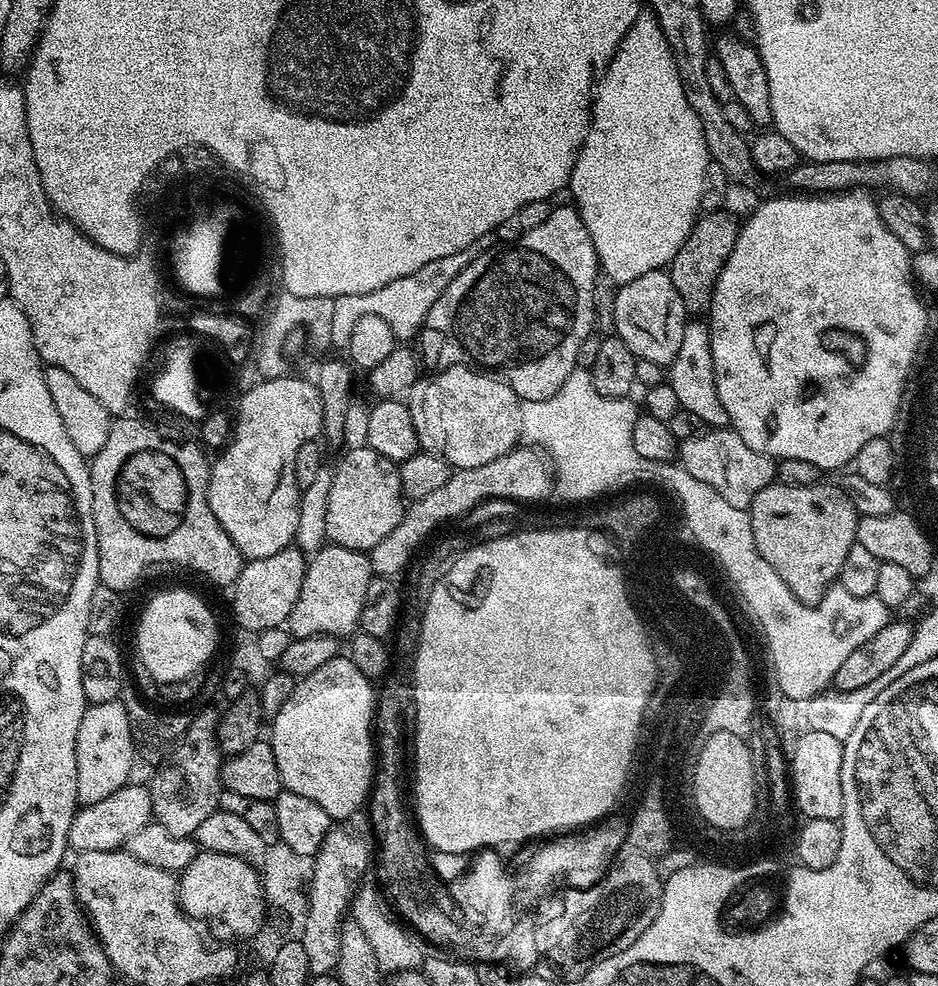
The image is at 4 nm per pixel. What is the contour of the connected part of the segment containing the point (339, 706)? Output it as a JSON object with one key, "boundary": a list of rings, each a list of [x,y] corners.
{"boundary":[[[341,654],[335,660],[326,662],[322,670],[314,670],[314,674],[303,677],[297,683],[294,694],[290,694],[290,702],[286,702],[286,706],[282,706],[271,721],[270,743],[274,759],[278,761],[281,785],[289,792],[302,794],[302,798],[310,798],[310,802],[318,802],[318,806],[322,806],[333,821],[344,822],[359,808],[361,811],[369,799],[374,779],[376,697],[373,681],[366,679],[362,670],[358,670],[347,655]]]}

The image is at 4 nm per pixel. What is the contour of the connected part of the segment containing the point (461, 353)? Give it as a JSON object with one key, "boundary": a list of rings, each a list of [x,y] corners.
{"boundary":[[[572,206],[570,208],[553,207],[549,211],[546,222],[542,222],[542,226],[534,226],[533,229],[525,232],[524,235],[513,240],[507,246],[497,246],[489,250],[489,252],[483,252],[478,258],[474,258],[474,262],[470,262],[470,266],[466,266],[466,270],[462,270],[462,274],[458,274],[458,278],[454,278],[454,282],[450,282],[450,286],[446,286],[442,298],[438,298],[438,302],[434,302],[430,314],[426,314],[426,322],[420,327],[418,355],[423,367],[428,370],[439,370],[460,365],[479,366],[481,369],[491,370],[503,377],[524,402],[529,402],[529,400],[537,400],[537,402],[549,400],[551,396],[558,394],[562,382],[566,382],[566,378],[570,378],[572,371],[577,368],[578,346],[582,346],[582,338],[586,338],[594,331],[596,322],[594,290],[601,272],[594,242],[591,241],[590,234],[587,233],[579,211]]]}

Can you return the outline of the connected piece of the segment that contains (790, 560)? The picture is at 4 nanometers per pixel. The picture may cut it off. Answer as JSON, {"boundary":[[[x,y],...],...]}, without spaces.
{"boundary":[[[773,482],[766,486],[754,498],[750,509],[754,542],[758,546],[758,554],[774,566],[774,570],[782,578],[782,582],[794,593],[803,605],[816,606],[824,593],[837,583],[842,562],[850,546],[856,543],[856,507],[848,501],[848,495],[840,491],[835,483],[817,482],[810,486],[786,486]]]}

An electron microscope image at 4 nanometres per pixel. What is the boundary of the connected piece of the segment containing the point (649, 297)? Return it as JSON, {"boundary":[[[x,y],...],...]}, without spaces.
{"boundary":[[[664,270],[643,274],[617,289],[613,329],[639,360],[671,364],[682,346],[682,330],[686,313],[682,298],[678,296],[669,273]]]}

